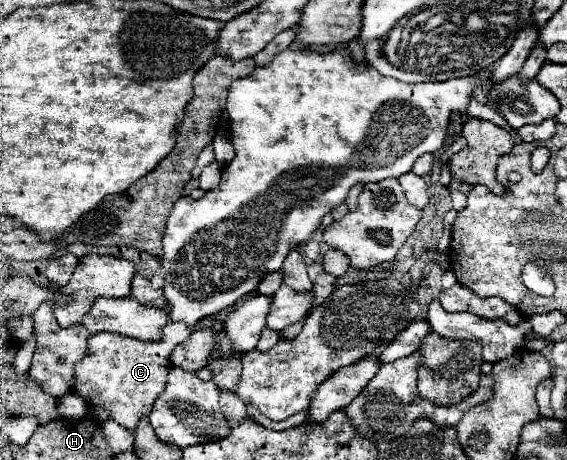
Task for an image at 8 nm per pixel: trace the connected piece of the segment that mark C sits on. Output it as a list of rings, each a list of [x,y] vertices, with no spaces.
[[[169,322],[163,328],[161,342],[141,342],[129,340],[127,336],[117,336],[113,332],[99,332],[89,338],[89,352],[77,364],[77,378],[73,392],[81,396],[91,406],[105,408],[111,418],[127,430],[135,430],[141,416],[147,416],[153,402],[163,392],[167,384],[167,374],[171,368],[169,356],[173,348],[189,338],[191,330],[181,322]]]

